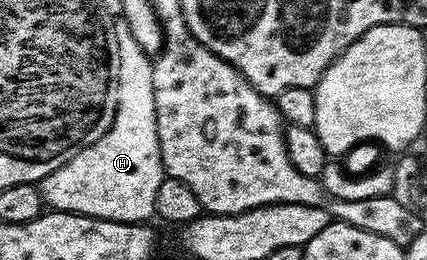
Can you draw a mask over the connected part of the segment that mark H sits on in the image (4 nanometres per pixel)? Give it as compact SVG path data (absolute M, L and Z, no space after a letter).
M119 20L114 28L117 36L117 108L113 124L101 140L76 152L64 166L45 176L38 187L51 210L143 224L155 213L157 188L161 188L165 177L157 140L157 112L153 108L152 59L134 40L129 24Z

